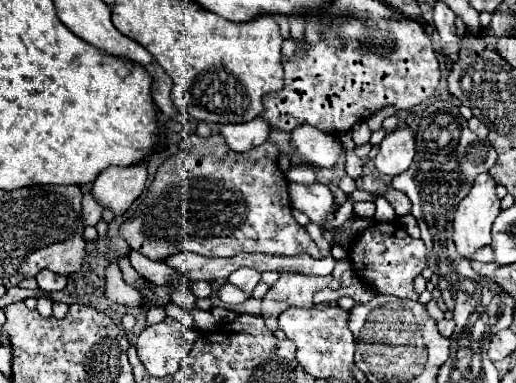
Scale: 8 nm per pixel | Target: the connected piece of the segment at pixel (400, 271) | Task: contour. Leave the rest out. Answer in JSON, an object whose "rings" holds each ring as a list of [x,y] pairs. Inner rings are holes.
{"rings":[[[372,224],[362,236],[360,236],[350,250],[350,260],[354,262],[354,274],[374,286],[372,290],[378,294],[392,294],[398,298],[412,298],[418,300],[416,292],[412,290],[412,280],[422,272],[422,266],[426,264],[426,246],[418,238],[412,238],[402,228],[394,224]]]}

